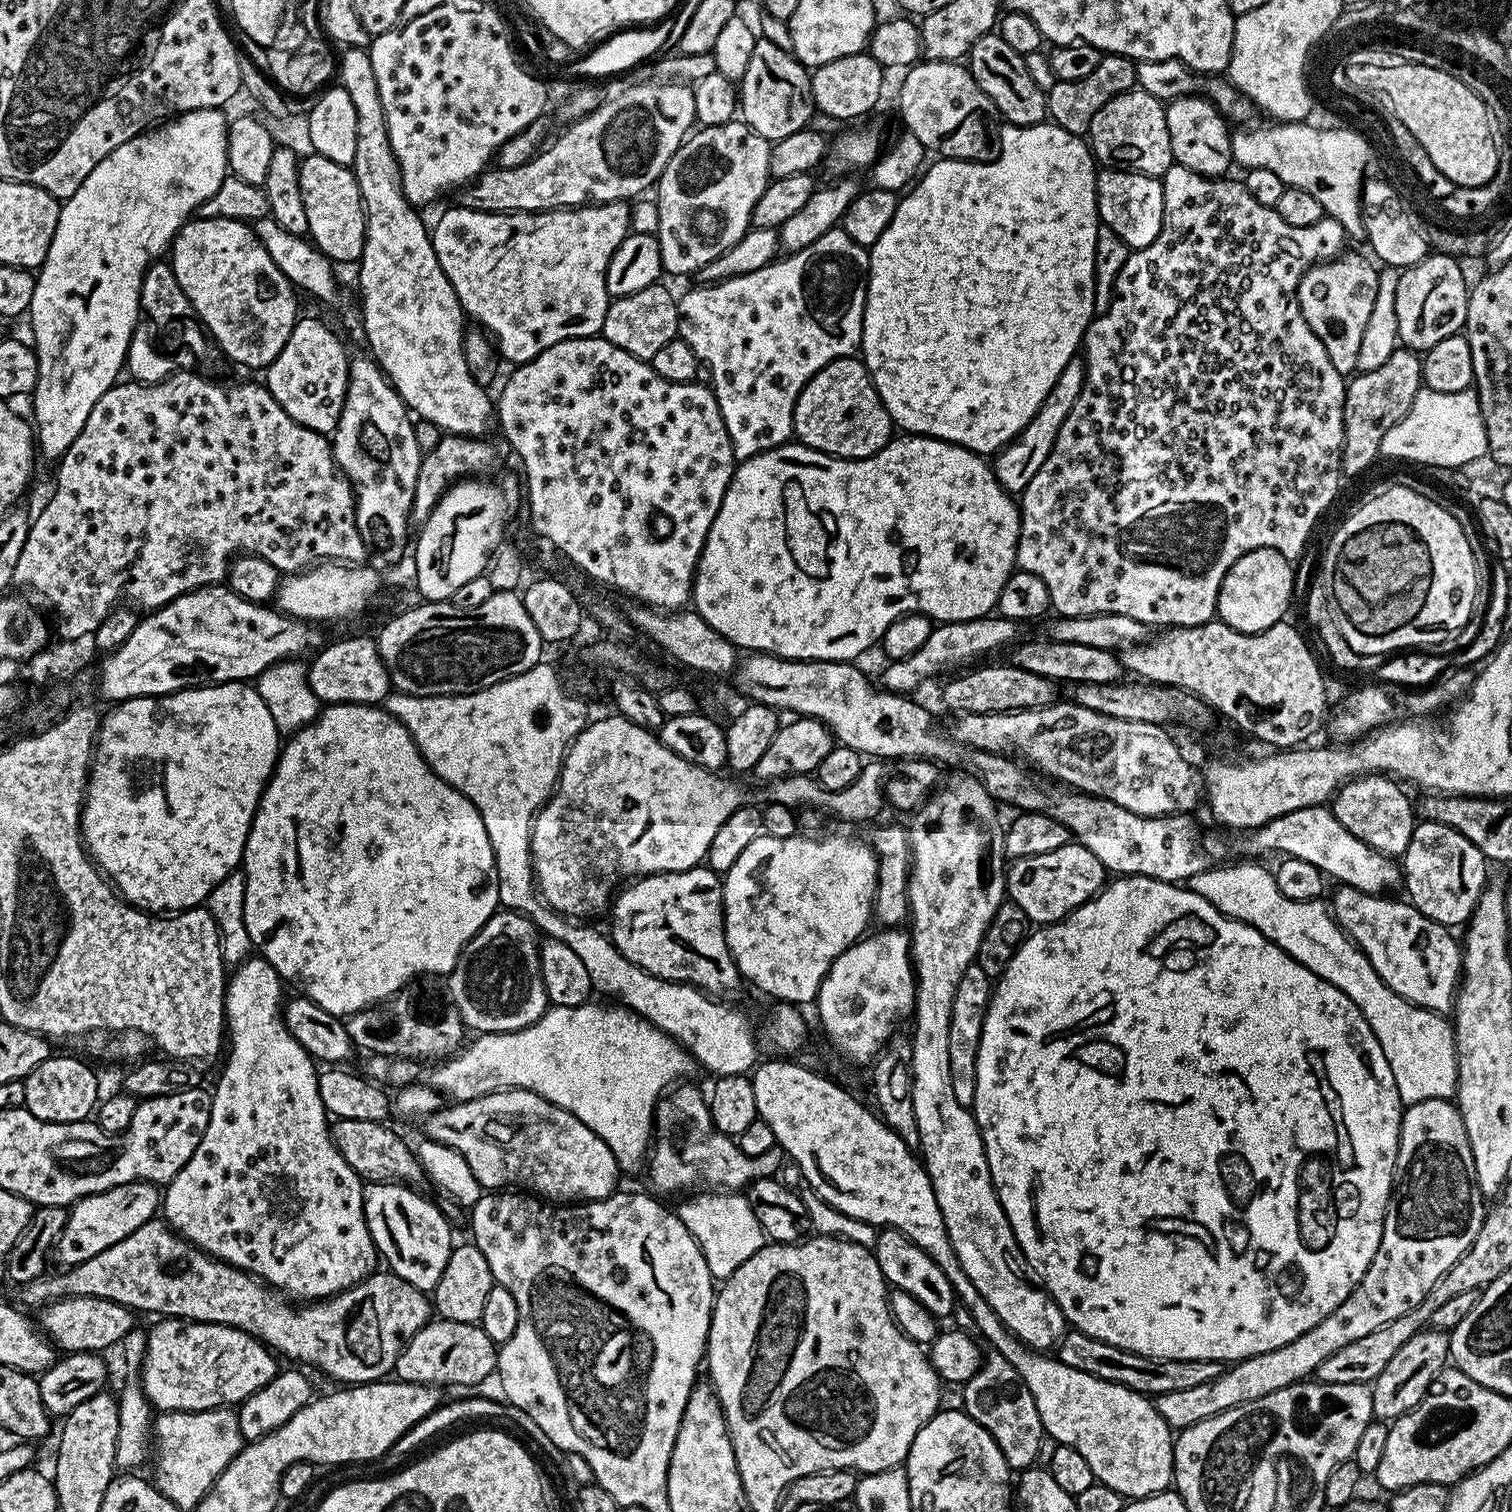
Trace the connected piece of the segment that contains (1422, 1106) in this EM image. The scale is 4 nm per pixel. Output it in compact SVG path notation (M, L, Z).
M1427 1100L1407 1105L1400 1118L1400 1145L1392 1178L1392 1197L1388 1199L1388 1209L1384 1215L1382 1238L1366 1274L1362 1274L1362 1282L1358 1282L1346 1302L1342 1302L1338 1310L1326 1314L1326 1318L1322 1318L1314 1330L1306 1330L1302 1338L1294 1338L1294 1342L1286 1342L1286 1346L1278 1346L1278 1350L1235 1361L1225 1367L1221 1376L1210 1382L1202 1382L1202 1386L1189 1386L1187 1390L1173 1390L1170 1394L1155 1397L1158 1414L1173 1430L1189 1428L1194 1426L1194 1422L1202 1422L1234 1406L1258 1402L1258 1398L1266 1398L1266 1394L1274 1394L1274 1390L1307 1381L1316 1373L1318 1366L1322 1366L1322 1361L1337 1350L1342 1350L1342 1346L1371 1334L1373 1330L1378 1330L1378 1326L1386 1326L1386 1322L1394 1322L1394 1318L1402 1318L1406 1310L1414 1310L1414 1306L1418 1306L1418 1302L1430 1294L1434 1282L1438 1282L1442 1274L1446 1274L1446 1270L1450 1270L1450 1266L1454 1266L1454 1262L1458 1262L1458 1258L1462 1258L1462 1254L1466 1254L1466 1250L1478 1238L1485 1215L1486 1198L1480 1193L1476 1181L1474 1154L1470 1154L1470 1138L1466 1138L1466 1126L1459 1108L1452 1100Z

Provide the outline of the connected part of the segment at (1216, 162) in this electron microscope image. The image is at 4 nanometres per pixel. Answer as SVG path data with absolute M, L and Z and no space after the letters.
M1200 94L1183 96L1171 101L1165 107L1164 113L1166 126L1170 126L1170 146L1175 163L1213 178L1223 177L1227 173L1224 171L1230 166L1233 167L1230 124L1212 105L1211 100Z

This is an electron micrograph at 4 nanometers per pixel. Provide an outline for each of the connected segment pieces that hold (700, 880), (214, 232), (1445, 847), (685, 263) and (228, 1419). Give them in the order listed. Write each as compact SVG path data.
M697 866L685 872L660 872L656 876L639 877L615 897L610 908L611 916L612 943L630 963L650 974L663 980L679 980L681 984L695 985L701 992L716 998L727 997L727 992L742 984L724 933L724 886L721 877L711 868Z
M193 218L180 228L170 249L170 263L178 278L178 286L190 298L199 323L206 329L217 348L225 357L248 368L267 369L275 362L286 338L294 330L298 319L296 313L297 289L284 277L282 270L274 266L266 246L256 237L253 225L230 218Z
M1429 820L1419 821L1412 831L1410 844L1407 846L1401 859L1402 882L1408 893L1411 905L1425 914L1432 921L1438 922L1447 928L1465 925L1472 917L1481 890L1486 887L1486 867L1488 861L1484 855L1468 838L1463 838L1453 827L1445 826Z
M738 118L714 127L705 125L689 135L680 145L654 185L654 199L658 206L661 266L667 275L693 275L699 272L714 258L725 253L730 246L736 245L751 229L754 206L765 192L772 176L769 170L771 145L771 141L762 138Z
M231 1407L213 1408L210 1412L159 1413L154 1420L156 1489L181 1510L196 1509L245 1443L236 1412Z

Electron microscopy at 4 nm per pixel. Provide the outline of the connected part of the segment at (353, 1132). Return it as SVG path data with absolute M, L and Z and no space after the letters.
M353 1118L337 1119L331 1125L332 1140L338 1146L342 1158L365 1182L387 1182L390 1184L406 1184L420 1186L425 1183L424 1168L420 1165L420 1157L396 1132L391 1132L378 1121L358 1121Z

